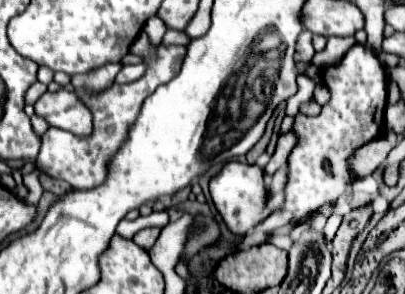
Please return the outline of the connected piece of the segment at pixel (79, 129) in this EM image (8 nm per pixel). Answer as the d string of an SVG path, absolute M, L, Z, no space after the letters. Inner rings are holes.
M46 92L34 104L34 108L36 114L44 116L50 126L68 130L74 136L90 136L92 132L90 110L86 108L86 104L82 104L82 100L78 100L76 92Z

